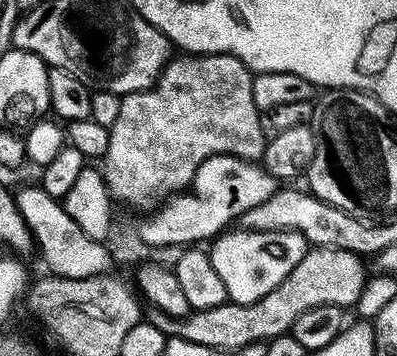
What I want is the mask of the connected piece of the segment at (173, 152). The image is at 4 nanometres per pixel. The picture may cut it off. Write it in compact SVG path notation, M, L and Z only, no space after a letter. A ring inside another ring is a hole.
M176 54L169 59L168 63L164 65L164 68L161 70L160 75L157 76L155 85L150 88L143 88L141 92L131 92L128 96L120 97L121 109L118 111L118 118L114 124L108 128L108 149L106 150L106 154L102 158L102 171L104 173L104 181L106 182L106 186L108 187L108 192L111 193L113 201L119 202L120 200L124 204L130 204L134 208L148 208L144 210L152 210L157 206L164 203L165 200L168 199L169 196L174 196L178 192L183 192L185 189L191 185L192 179L194 178L194 174L198 170L198 166L202 166L202 162L206 162L206 158L210 158L211 156L241 156L243 160L251 160L253 162L259 161L264 154L264 146L266 143L266 137L264 131L262 130L262 108L259 104L256 105L256 88L252 85L252 79L254 79L253 73L250 71L248 65L243 64L238 57L233 56L231 54Z

